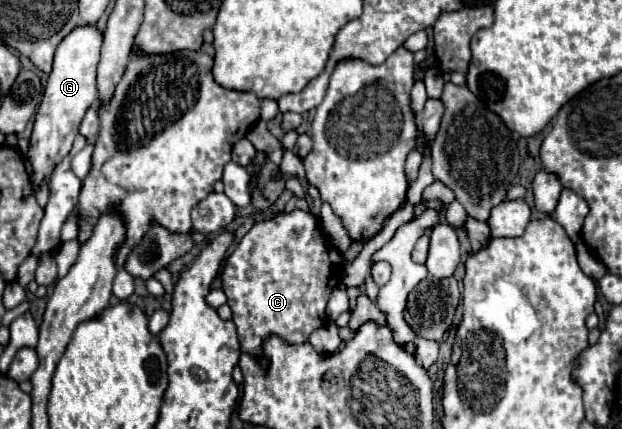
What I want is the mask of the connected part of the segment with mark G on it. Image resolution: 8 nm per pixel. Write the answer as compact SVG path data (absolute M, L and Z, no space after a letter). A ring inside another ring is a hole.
M82 25L76 31L70 31L54 55L54 69L48 77L42 103L36 111L34 131L30 137L30 149L26 153L26 167L30 181L38 187L44 179L50 177L56 163L60 163L72 149L72 141L78 135L80 121L86 109L96 101L96 65L100 59L102 31L96 25Z

